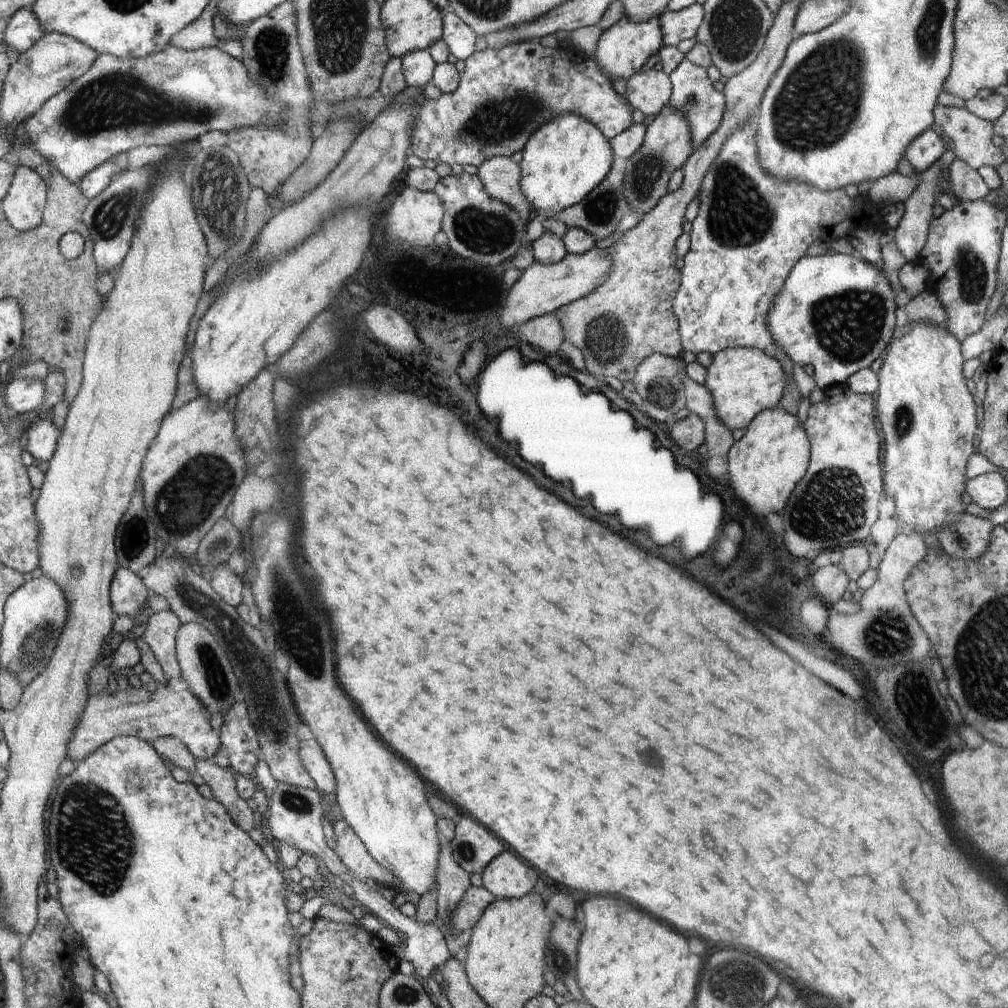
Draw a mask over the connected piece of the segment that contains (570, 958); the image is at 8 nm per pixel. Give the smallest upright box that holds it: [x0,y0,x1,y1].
[544,916,582,1000]

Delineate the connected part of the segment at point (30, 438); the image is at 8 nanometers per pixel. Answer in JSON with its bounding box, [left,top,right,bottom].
[24,416,61,463]

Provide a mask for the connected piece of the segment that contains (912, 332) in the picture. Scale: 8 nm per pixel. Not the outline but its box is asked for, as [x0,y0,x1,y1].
[876,322,978,534]

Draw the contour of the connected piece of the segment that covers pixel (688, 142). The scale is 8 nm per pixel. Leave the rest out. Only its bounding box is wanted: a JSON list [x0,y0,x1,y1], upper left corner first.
[622,105,692,215]

